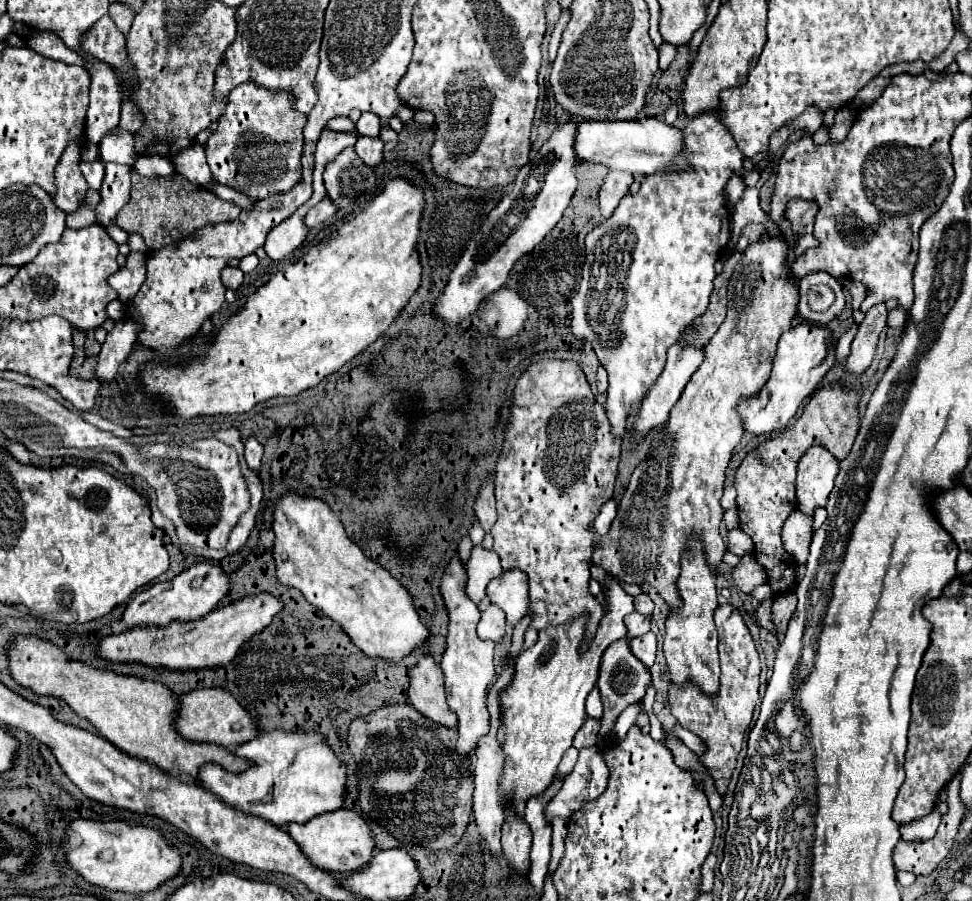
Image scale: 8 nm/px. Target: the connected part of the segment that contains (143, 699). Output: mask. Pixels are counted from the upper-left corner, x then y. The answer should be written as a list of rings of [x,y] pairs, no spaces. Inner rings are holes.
[[[15,637],[7,651],[7,663],[11,667],[13,679],[19,685],[29,687],[37,695],[53,695],[65,699],[79,717],[89,719],[115,747],[137,759],[157,765],[169,775],[195,777],[203,763],[217,763],[227,771],[247,769],[247,761],[237,759],[225,747],[181,739],[173,729],[173,713],[177,713],[177,701],[171,705],[169,699],[173,693],[161,683],[123,677],[115,675],[113,671],[95,669],[87,663],[67,661],[67,655],[59,647],[51,645],[49,641],[41,641],[39,637]]]

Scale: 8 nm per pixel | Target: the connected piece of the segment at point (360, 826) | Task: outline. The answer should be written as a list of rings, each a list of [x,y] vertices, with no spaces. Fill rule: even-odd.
[[[337,809],[333,813],[323,813],[313,817],[307,823],[291,823],[287,833],[295,839],[303,855],[323,871],[333,873],[351,873],[353,869],[361,869],[371,861],[371,851],[375,847],[367,823],[359,813],[349,809]]]

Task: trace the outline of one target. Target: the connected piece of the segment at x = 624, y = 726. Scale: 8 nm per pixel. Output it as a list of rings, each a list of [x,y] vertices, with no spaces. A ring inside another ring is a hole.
[[[639,701],[637,705],[629,705],[629,709],[625,709],[625,713],[621,713],[621,717],[617,719],[615,727],[613,727],[613,737],[615,739],[621,739],[625,737],[625,733],[629,731],[629,727],[635,723],[637,715],[643,711],[643,703]]]

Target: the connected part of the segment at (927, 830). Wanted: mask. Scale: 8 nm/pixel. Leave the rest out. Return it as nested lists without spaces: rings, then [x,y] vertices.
[[[933,809],[933,813],[925,815],[921,821],[911,821],[909,825],[901,825],[901,839],[903,841],[927,841],[935,835],[941,821],[941,813]]]

